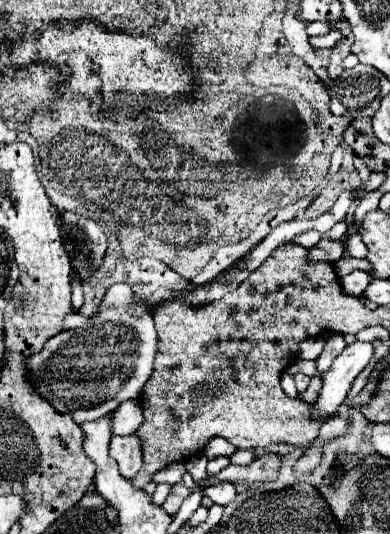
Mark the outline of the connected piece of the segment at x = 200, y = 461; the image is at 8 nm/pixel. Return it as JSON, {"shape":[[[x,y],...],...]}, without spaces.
{"shape":[[[198,453],[198,455],[194,455],[192,459],[188,459],[186,471],[192,475],[194,481],[200,483],[200,481],[206,477],[206,463],[208,463],[208,459],[206,459],[204,453]]]}

